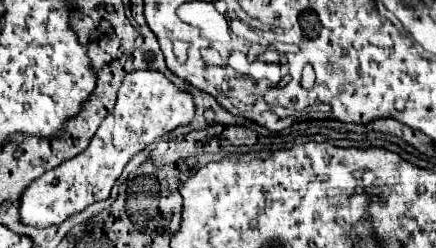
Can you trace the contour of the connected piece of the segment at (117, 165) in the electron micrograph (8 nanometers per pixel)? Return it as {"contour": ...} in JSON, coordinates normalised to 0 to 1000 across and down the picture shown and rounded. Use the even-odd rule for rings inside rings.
{"contour":[[[296,290],[268,371],[268,419],[259,452],[232,492],[204,589],[172,637],[89,710],[53,774],[48,895],[71,903],[80,919],[108,919],[112,903],[135,903],[163,863],[195,847],[213,815],[245,806],[264,726],[278,710],[291,653],[351,565],[401,524],[406,508],[433,500],[443,484],[443,460],[443,387],[388,331],[369,290]]]}

